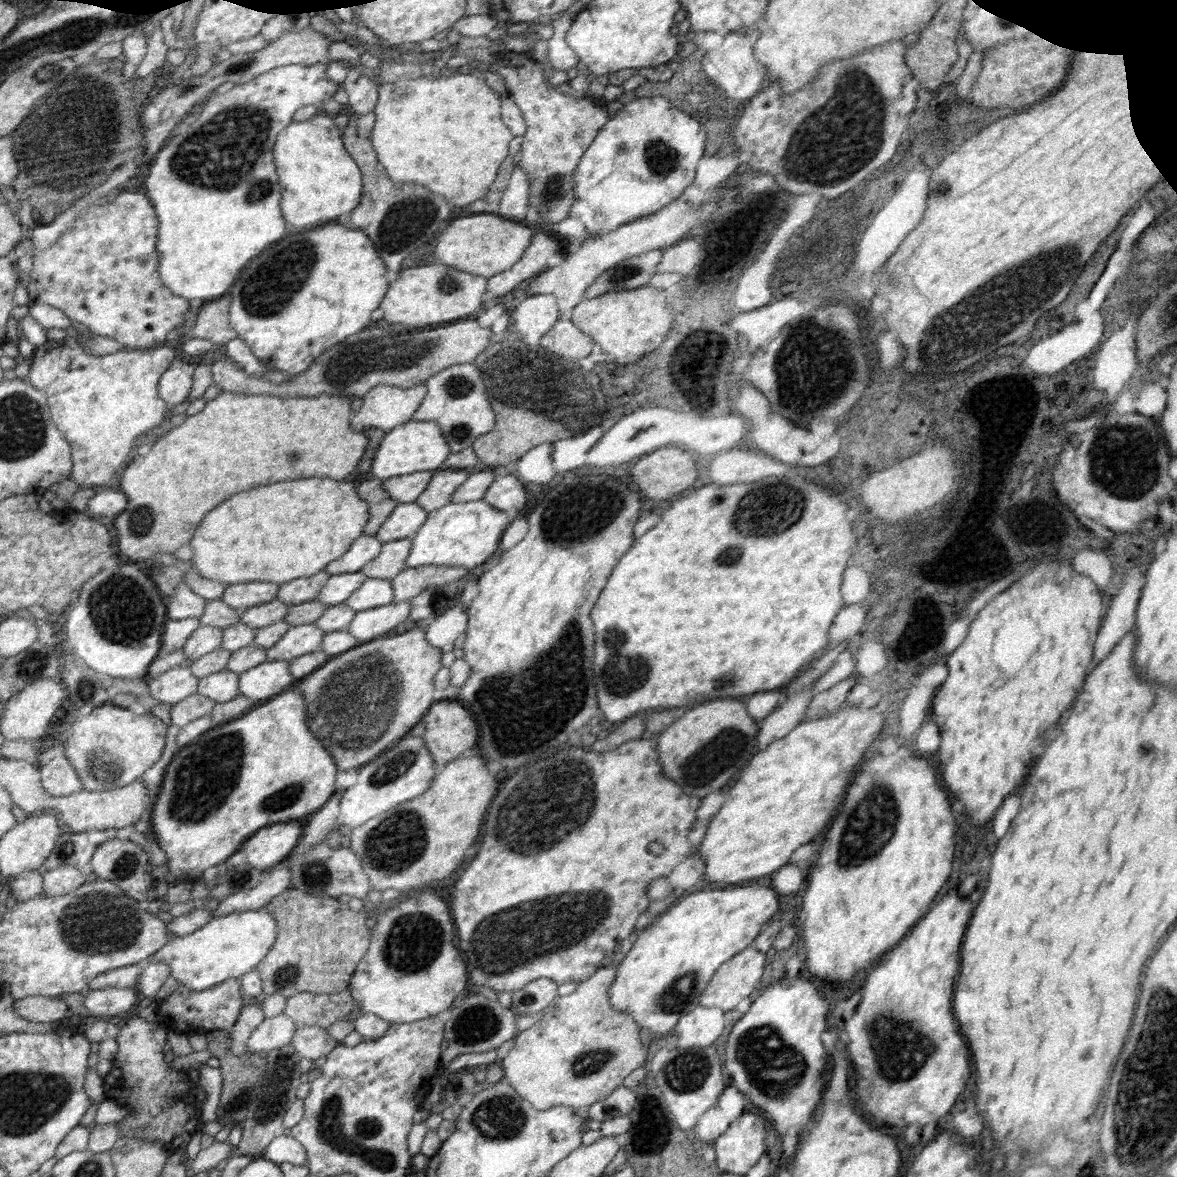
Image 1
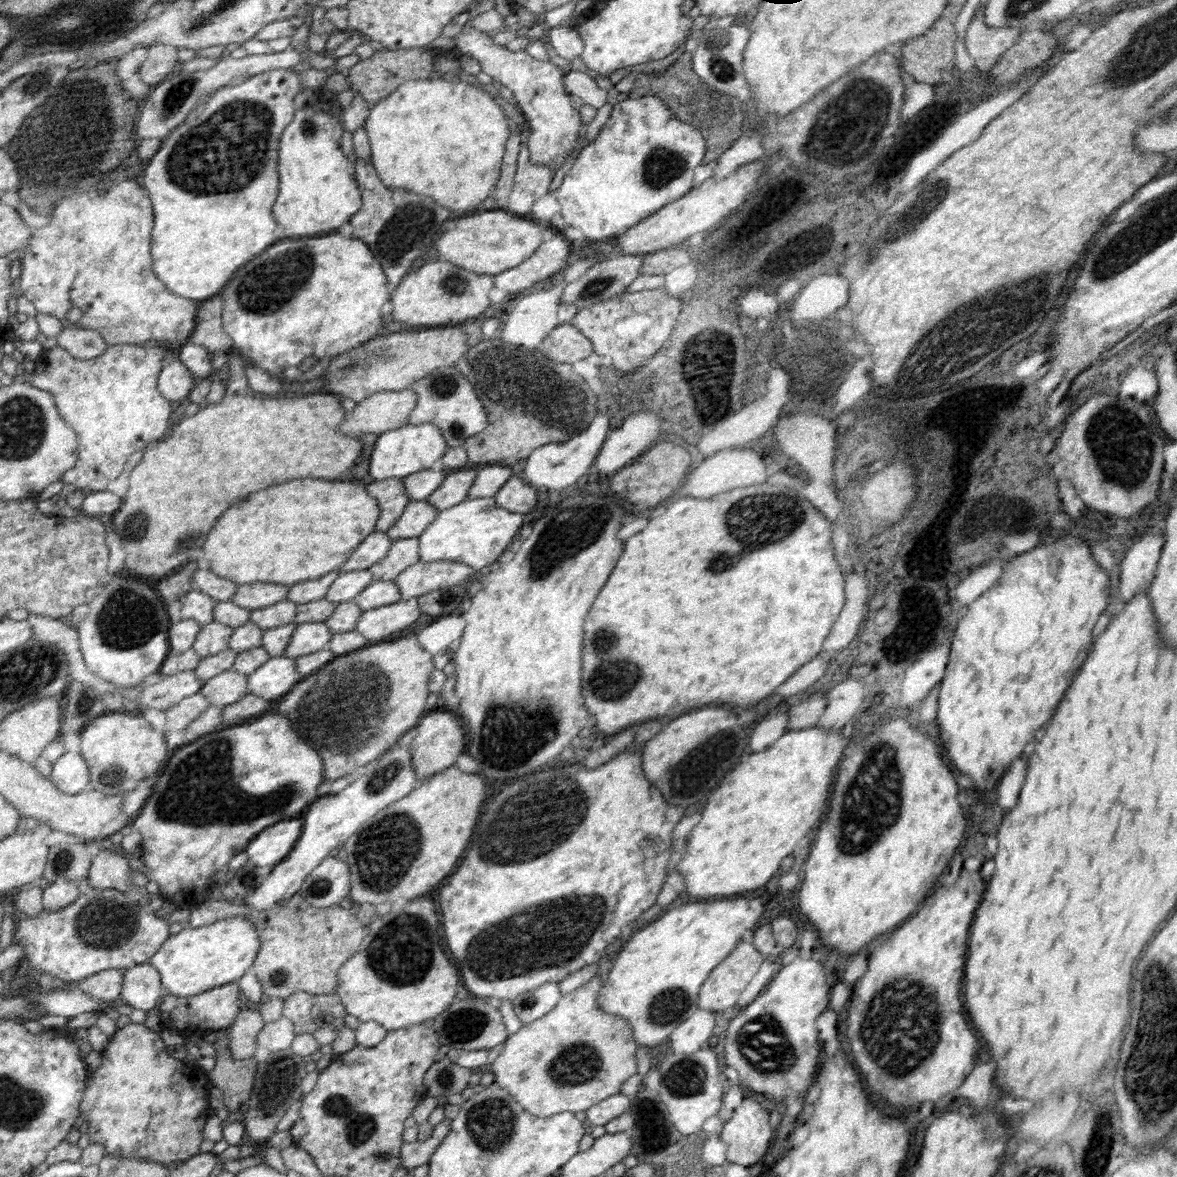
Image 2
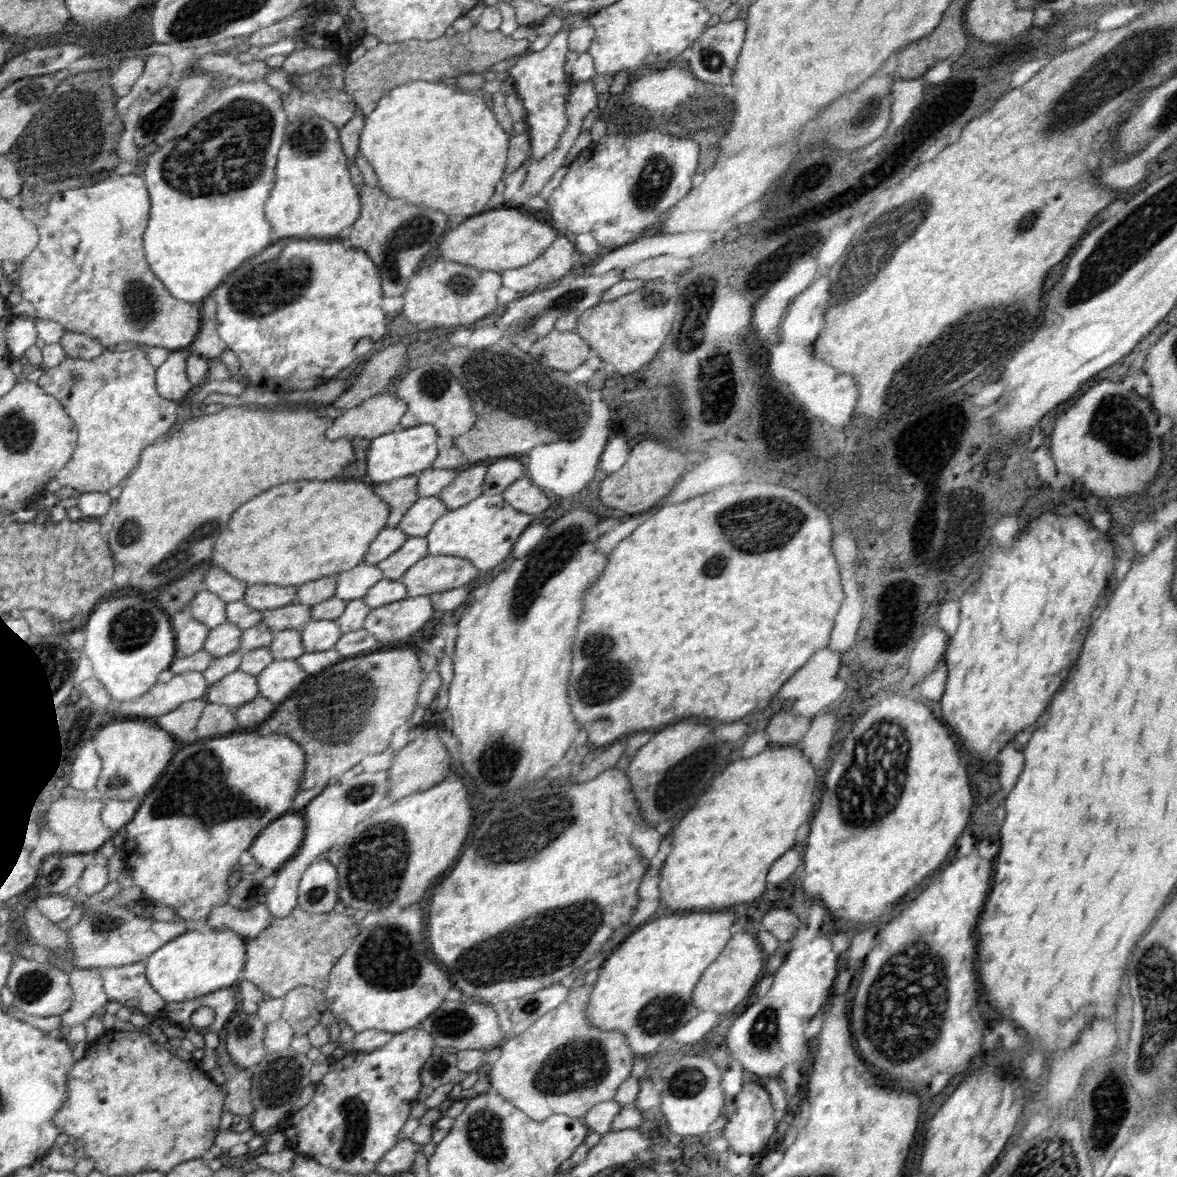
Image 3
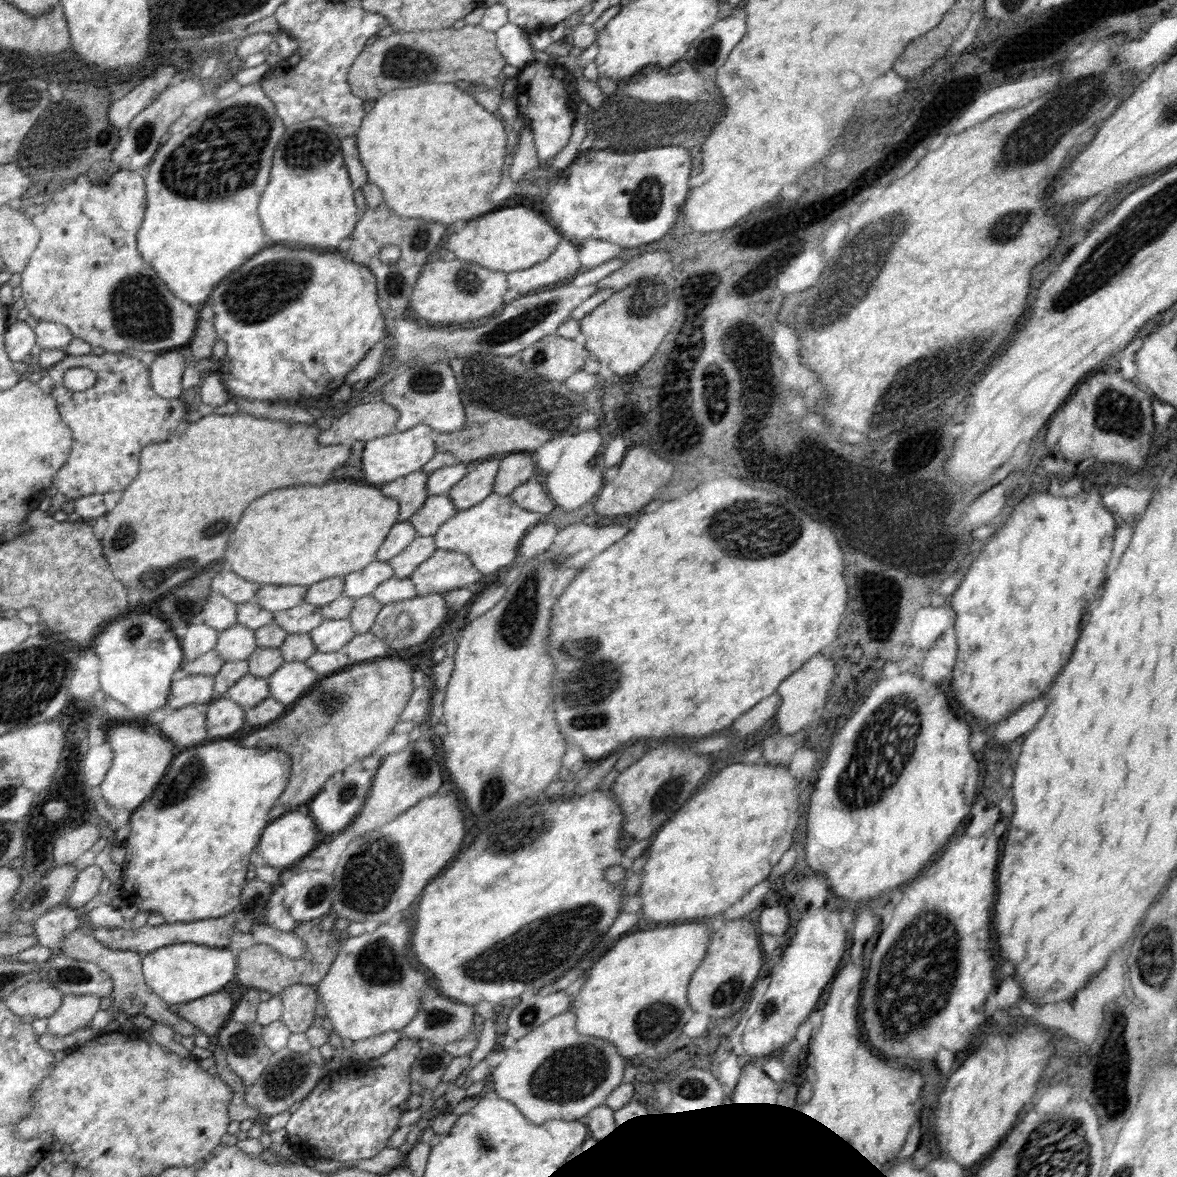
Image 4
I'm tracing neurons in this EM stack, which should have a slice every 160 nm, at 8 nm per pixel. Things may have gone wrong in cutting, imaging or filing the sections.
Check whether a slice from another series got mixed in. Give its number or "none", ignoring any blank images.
none

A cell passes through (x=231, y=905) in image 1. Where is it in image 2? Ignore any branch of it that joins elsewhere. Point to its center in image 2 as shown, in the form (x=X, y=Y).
(x=334, y=818)

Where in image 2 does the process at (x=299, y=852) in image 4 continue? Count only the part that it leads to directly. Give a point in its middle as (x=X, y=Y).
(x=273, y=845)

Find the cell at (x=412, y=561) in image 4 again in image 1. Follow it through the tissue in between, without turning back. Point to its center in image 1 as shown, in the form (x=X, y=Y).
(x=392, y=560)

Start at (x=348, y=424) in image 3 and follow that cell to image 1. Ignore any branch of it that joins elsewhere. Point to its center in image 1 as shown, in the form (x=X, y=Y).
(x=387, y=408)

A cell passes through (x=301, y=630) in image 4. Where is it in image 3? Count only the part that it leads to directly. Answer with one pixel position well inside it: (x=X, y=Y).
(x=295, y=617)

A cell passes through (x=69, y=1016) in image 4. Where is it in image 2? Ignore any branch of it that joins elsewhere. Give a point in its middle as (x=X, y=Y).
(x=106, y=986)

